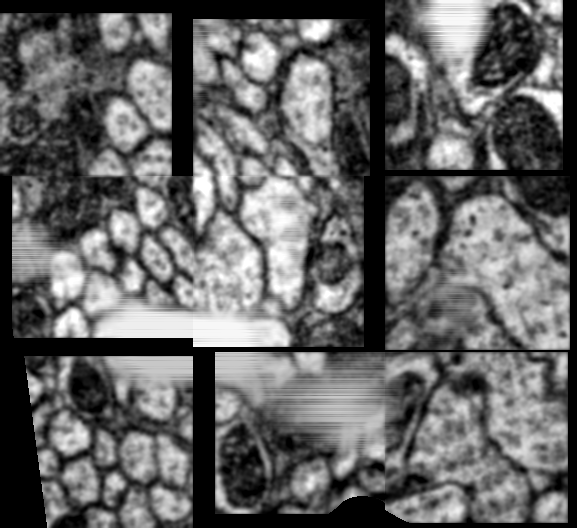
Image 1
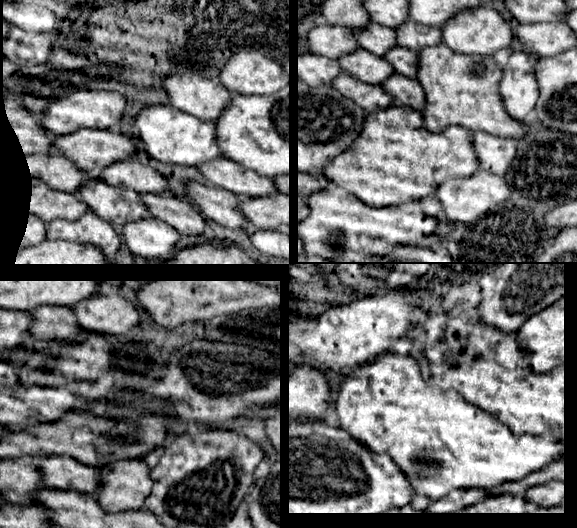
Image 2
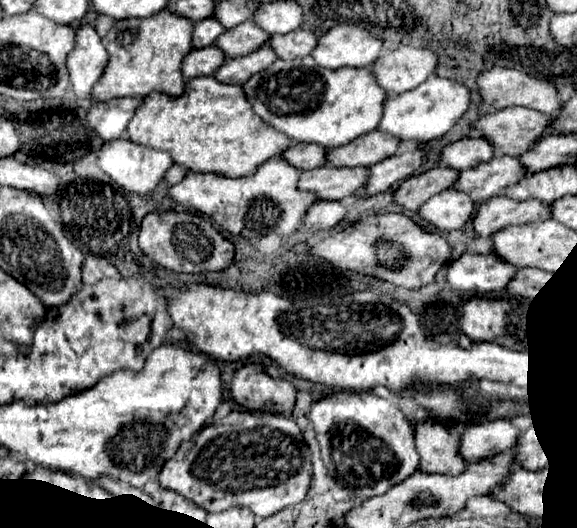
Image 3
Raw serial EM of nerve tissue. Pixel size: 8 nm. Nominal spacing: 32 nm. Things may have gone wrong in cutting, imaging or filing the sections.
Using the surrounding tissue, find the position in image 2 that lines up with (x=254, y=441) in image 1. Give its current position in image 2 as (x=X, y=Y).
(x=565, y=120)

